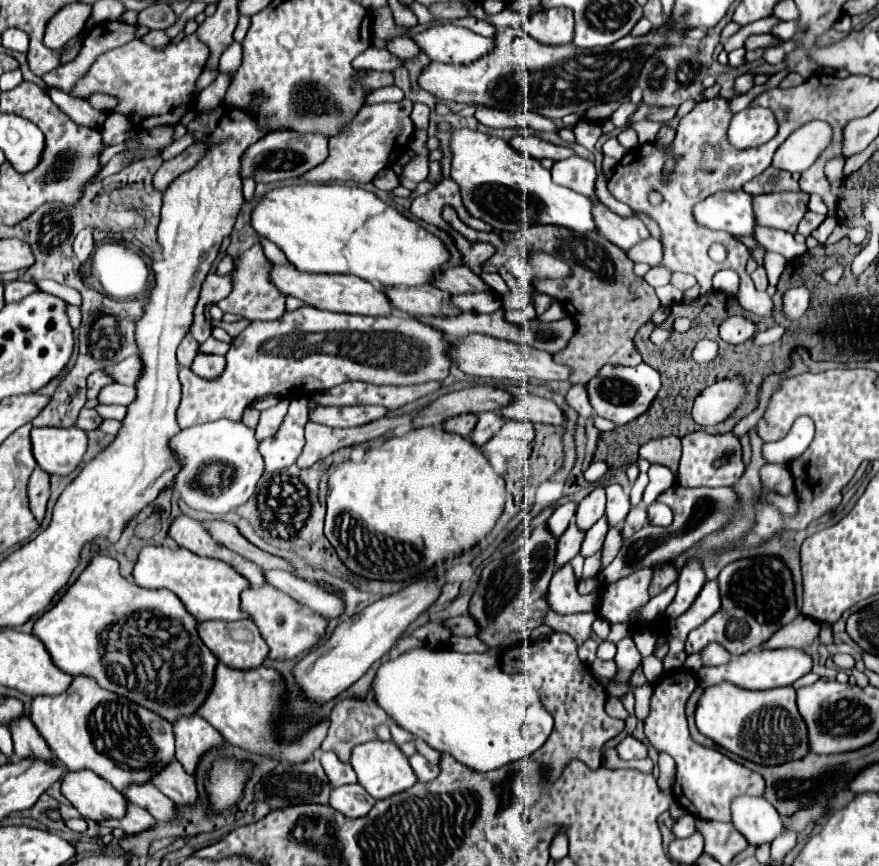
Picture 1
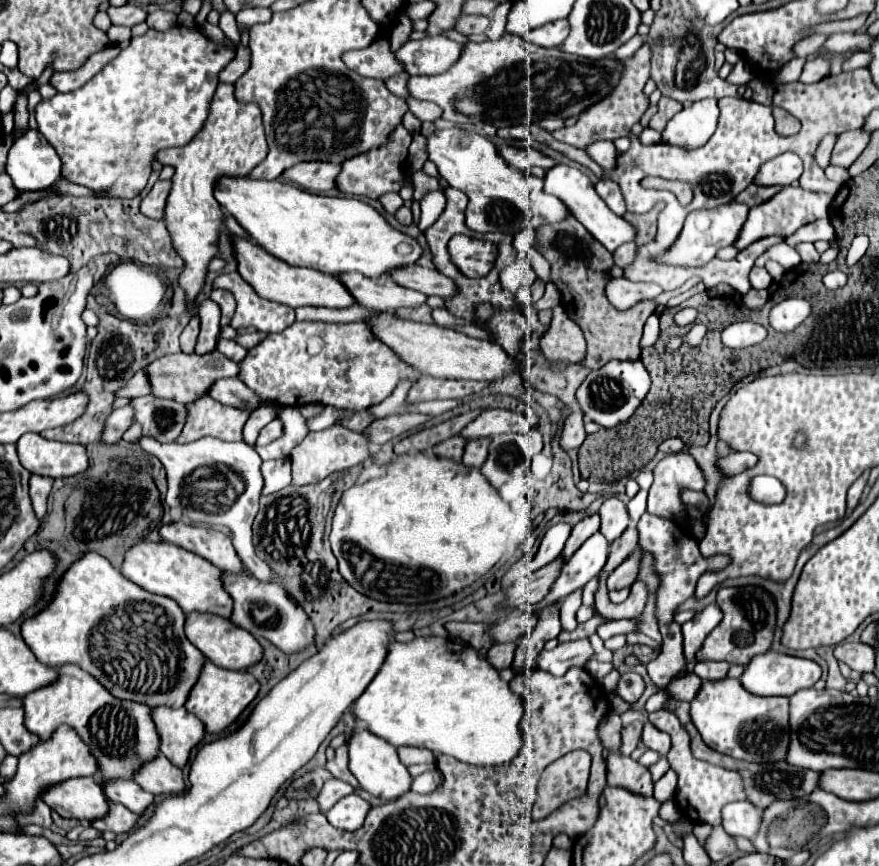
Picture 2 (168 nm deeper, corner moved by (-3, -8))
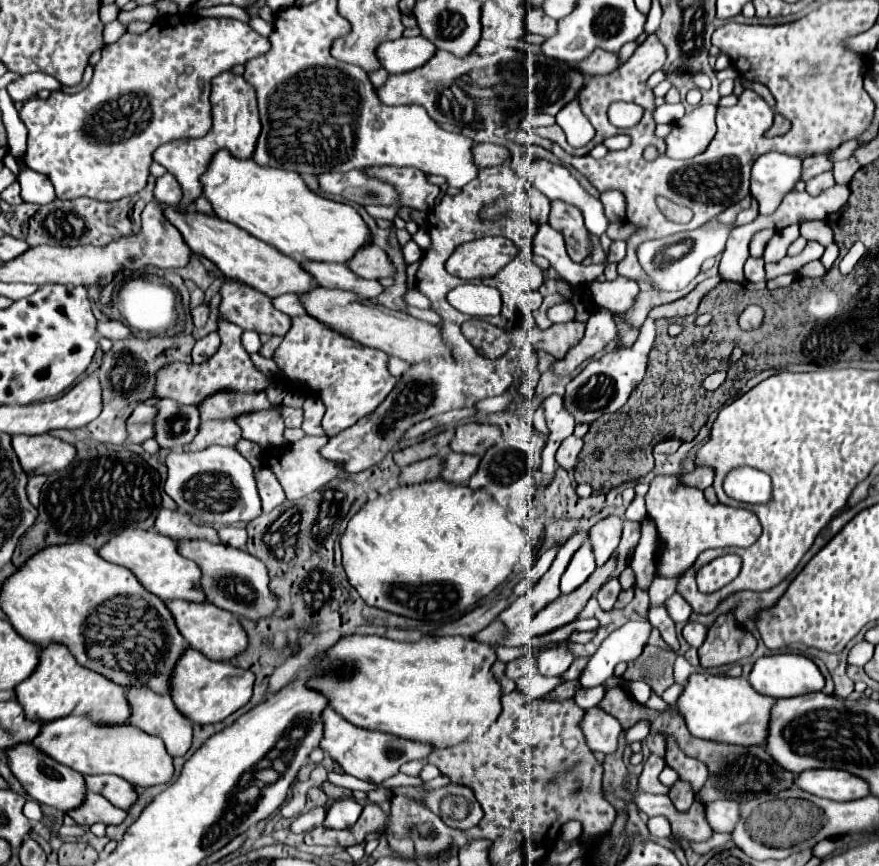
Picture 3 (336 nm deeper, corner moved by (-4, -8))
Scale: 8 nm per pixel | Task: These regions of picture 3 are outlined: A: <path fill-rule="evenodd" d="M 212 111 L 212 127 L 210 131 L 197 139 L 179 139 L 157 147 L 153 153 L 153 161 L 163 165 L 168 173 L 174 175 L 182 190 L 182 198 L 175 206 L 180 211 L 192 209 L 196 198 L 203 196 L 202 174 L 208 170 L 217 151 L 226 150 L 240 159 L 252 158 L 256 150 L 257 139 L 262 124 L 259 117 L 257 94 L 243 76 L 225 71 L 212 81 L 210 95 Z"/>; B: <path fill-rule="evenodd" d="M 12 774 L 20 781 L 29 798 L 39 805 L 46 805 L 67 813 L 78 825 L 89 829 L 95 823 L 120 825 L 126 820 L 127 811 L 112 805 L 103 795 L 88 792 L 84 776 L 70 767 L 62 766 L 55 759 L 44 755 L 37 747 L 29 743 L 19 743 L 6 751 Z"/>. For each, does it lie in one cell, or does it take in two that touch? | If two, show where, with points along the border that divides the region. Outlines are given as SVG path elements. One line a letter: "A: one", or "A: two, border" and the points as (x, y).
A: one
B: two, border (87, 791), (83, 803), (67, 813)

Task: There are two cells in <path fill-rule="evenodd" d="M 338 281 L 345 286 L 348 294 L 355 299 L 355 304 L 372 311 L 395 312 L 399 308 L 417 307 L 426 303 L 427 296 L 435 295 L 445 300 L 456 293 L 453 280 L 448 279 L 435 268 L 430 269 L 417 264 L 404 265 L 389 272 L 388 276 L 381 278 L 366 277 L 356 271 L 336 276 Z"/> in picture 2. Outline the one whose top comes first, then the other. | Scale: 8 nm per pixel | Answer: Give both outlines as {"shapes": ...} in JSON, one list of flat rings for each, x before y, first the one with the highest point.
{"shapes":[[[417,264,404,265,389,272,391,281,406,289,414,289,425,296,435,295,445,300,456,293,453,280,448,279,435,268,430,269]],[[351,271,336,278,355,299,355,304,366,310,395,312,399,308,417,307,427,300,425,294,397,285,388,276,372,278]]]}

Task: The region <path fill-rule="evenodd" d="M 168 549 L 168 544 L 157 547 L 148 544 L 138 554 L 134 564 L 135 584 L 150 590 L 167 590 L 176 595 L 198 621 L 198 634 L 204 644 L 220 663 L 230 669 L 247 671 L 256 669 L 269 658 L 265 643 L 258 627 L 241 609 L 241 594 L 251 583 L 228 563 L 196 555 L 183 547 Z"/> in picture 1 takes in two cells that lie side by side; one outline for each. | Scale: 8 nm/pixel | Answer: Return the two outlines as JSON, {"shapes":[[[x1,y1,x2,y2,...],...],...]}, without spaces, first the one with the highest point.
{"shapes":[[[148,544,142,548,134,564,135,584,150,590,172,592,198,623,210,620,233,622,249,618,241,609,241,594,251,586,244,575,220,559,196,555,183,547,173,548,176,551,168,549,168,544,160,547]],[[249,618,233,622,210,620,198,623,198,634,218,661,230,669,242,671,256,669,264,664,266,658,269,658,270,648,260,635,258,627]]]}

